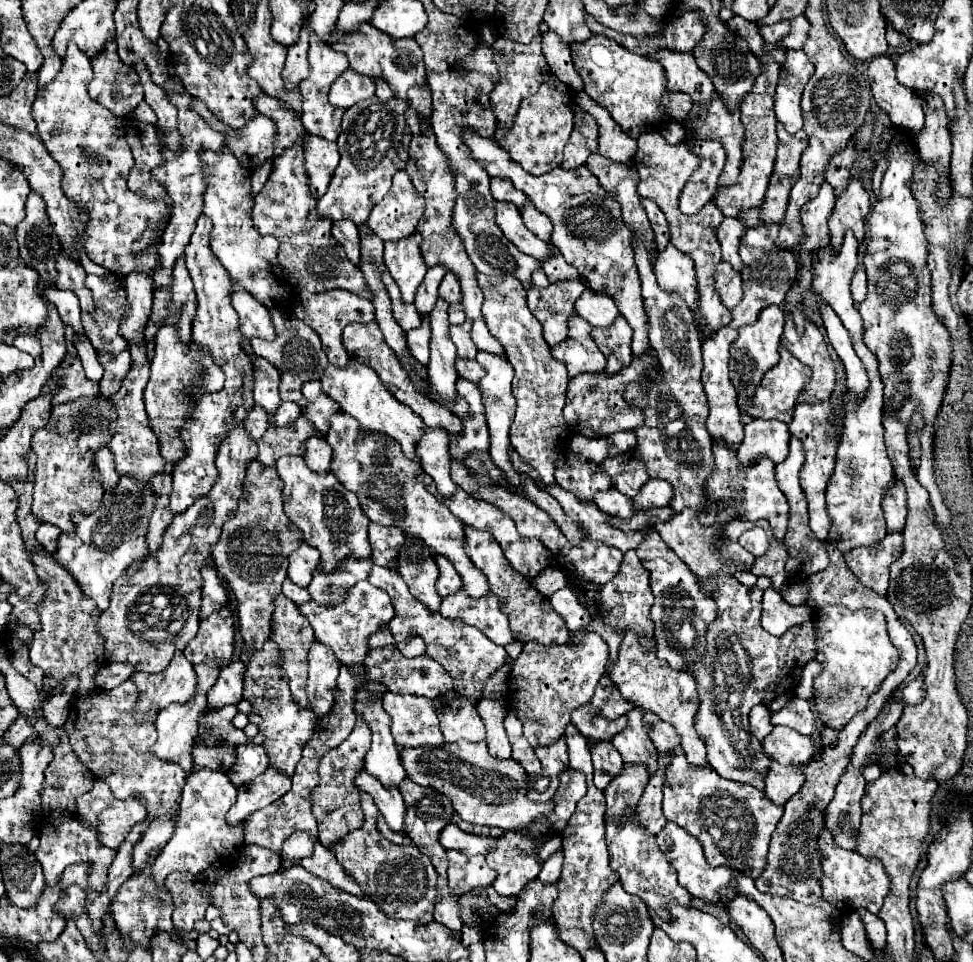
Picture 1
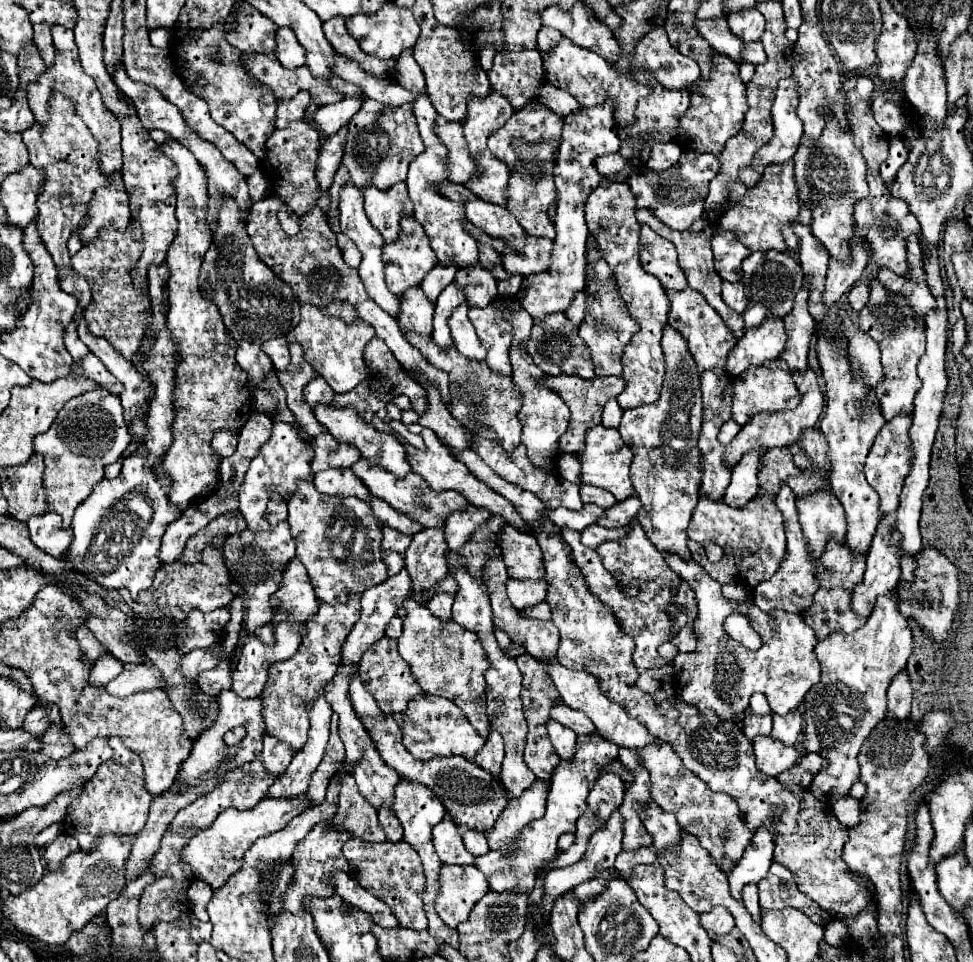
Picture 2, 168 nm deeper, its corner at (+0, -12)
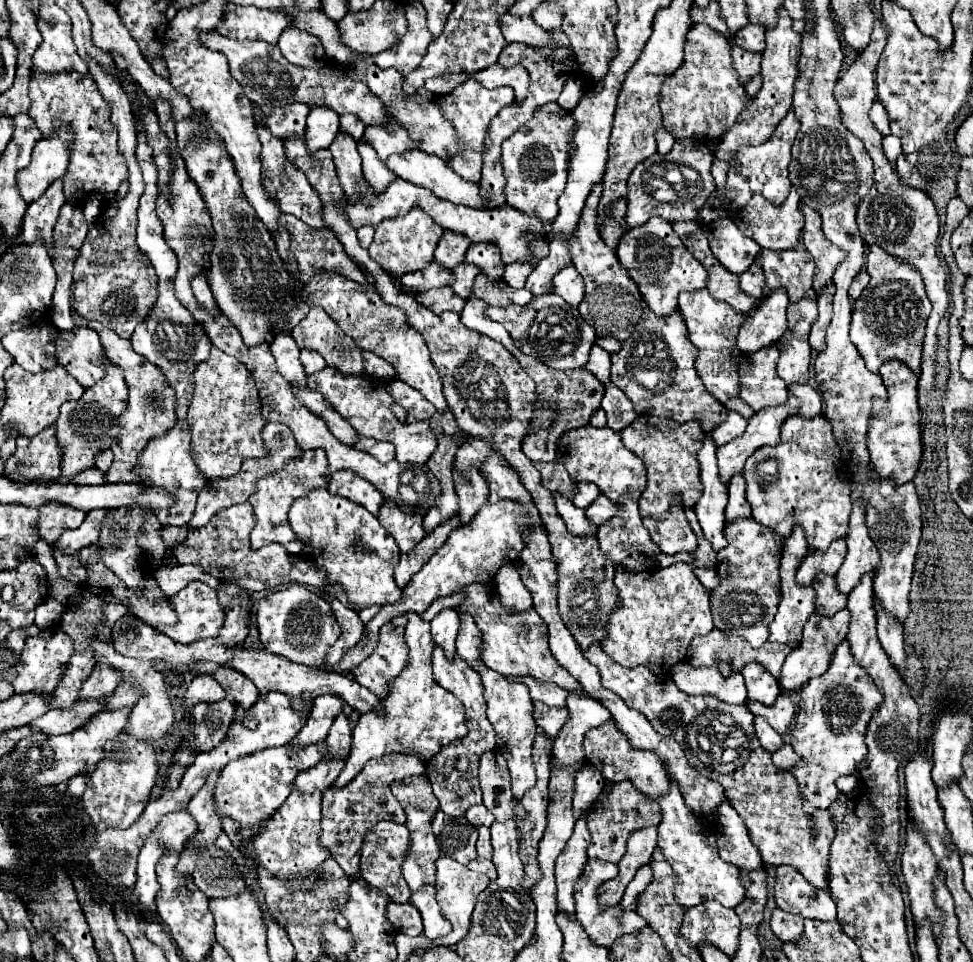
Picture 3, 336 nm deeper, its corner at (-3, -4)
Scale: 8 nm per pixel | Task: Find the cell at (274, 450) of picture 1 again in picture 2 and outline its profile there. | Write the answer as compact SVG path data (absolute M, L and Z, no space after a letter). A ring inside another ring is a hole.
M321 434L321 436L313 438L309 444L315 452L315 462L311 462L311 468L315 472L329 470L329 468L349 468L351 464L355 464L361 458L361 454L355 446L343 444L337 438L333 438L331 434Z

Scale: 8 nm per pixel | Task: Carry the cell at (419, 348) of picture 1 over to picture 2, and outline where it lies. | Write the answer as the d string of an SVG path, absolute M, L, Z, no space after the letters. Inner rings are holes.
M421 286L405 290L399 296L399 316L397 322L403 332L415 330L417 334L431 334L435 304L423 294Z

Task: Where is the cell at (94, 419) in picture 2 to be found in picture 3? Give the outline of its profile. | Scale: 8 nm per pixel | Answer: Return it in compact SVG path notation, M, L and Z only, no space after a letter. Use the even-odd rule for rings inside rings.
M108 362L106 376L100 382L88 388L82 394L82 398L70 400L60 406L60 416L56 420L56 440L58 446L62 448L62 464L60 464L62 478L74 478L80 472L96 468L94 458L102 450L110 448L112 440L118 438L120 434L118 418L122 410L126 410L126 398L128 398L128 390L122 370L118 370L118 366Z

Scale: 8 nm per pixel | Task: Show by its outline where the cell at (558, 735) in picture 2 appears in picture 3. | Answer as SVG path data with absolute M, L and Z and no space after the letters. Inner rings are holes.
M534 702L534 718L536 718L536 724L550 738L556 738L556 734L560 734L562 726L566 724L568 710L566 708L550 708L550 706L542 704L542 702Z

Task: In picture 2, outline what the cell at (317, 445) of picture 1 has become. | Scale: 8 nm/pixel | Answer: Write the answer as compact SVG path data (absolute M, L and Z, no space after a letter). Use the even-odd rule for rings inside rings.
M331 468L331 470L323 470L315 474L313 480L315 488L323 494L331 494L331 496L355 496L363 502L371 502L373 496L367 490L367 486L363 482L359 482L359 478L355 478L355 474L351 474L349 468Z

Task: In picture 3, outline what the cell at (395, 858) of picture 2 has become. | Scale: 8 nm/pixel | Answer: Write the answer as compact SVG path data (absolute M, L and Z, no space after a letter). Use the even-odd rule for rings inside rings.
M378 822L370 828L370 834L366 834L362 844L362 858L360 858L360 874L362 878L388 894L394 902L410 902L410 886L406 886L406 880L402 878L402 858L406 858L410 850L410 832L406 826L394 824L394 822Z

